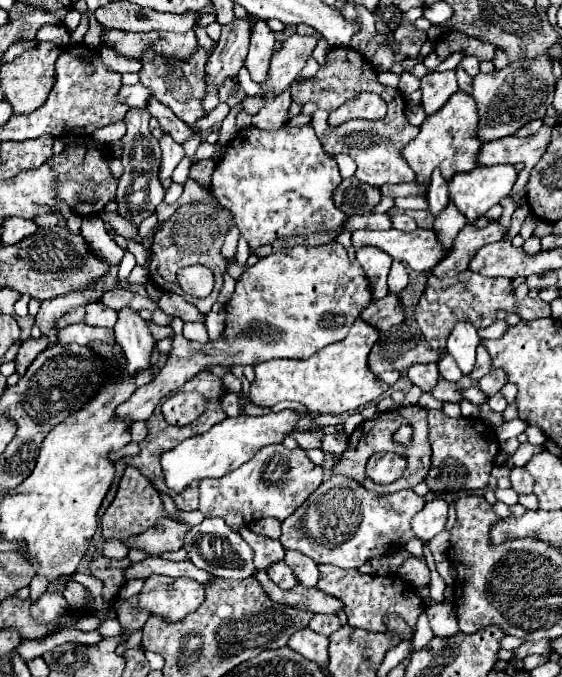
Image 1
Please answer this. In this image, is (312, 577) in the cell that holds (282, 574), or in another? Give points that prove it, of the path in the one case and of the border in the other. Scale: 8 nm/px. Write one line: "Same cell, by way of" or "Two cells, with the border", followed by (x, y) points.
Two cells, with the border (284, 560), (284, 563), (288, 564), (288, 567), (290, 567), (290, 569), (292, 569), (292, 571), (296, 574), (296, 577), (300, 580), (301, 584)

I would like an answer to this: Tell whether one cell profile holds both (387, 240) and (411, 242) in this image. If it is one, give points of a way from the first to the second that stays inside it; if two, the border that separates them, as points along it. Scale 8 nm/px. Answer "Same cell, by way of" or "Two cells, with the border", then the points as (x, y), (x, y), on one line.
Same cell, by way of (397, 245)

